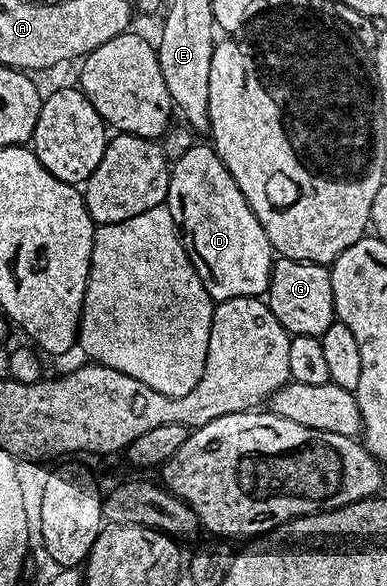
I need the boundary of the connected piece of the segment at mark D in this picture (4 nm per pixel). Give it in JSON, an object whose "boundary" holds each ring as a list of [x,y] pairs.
{"boundary":[[[195,144],[180,160],[171,163],[166,205],[170,216],[178,219],[184,250],[188,253],[194,272],[198,272],[198,280],[202,280],[202,288],[206,288],[213,303],[231,298],[259,298],[267,295],[274,261],[272,245],[258,216],[254,216],[246,196],[242,196],[234,176],[230,176],[211,145]]]}

